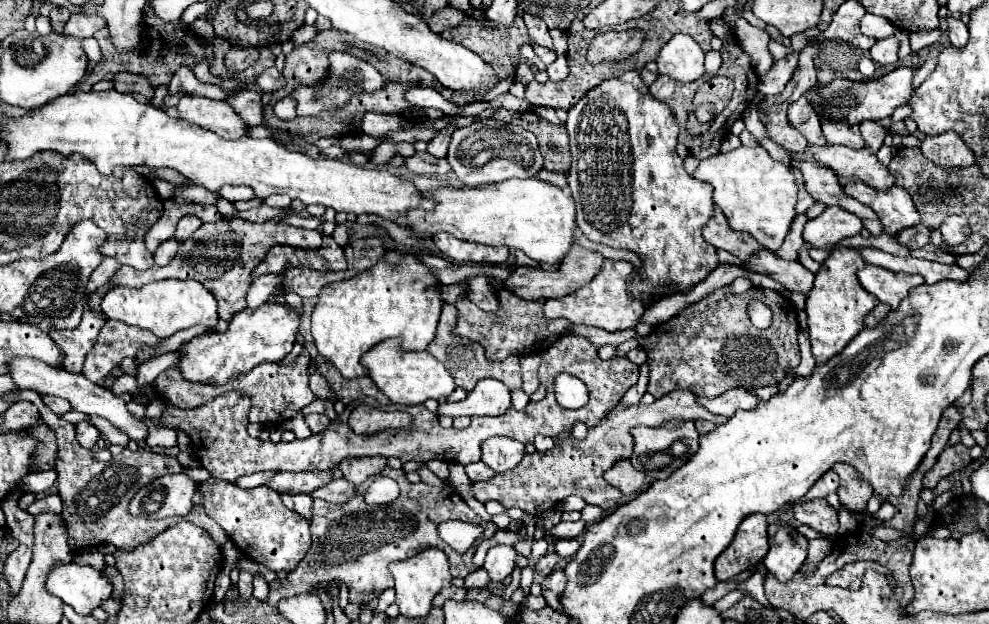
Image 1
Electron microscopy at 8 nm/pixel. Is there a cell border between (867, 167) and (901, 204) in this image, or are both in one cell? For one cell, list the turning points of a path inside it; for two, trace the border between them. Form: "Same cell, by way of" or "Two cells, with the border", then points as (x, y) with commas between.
Two cells, with the border (845, 183), (850, 180), (861, 181), (878, 191), (889, 191), (891, 188), (896, 187), (897, 184)

